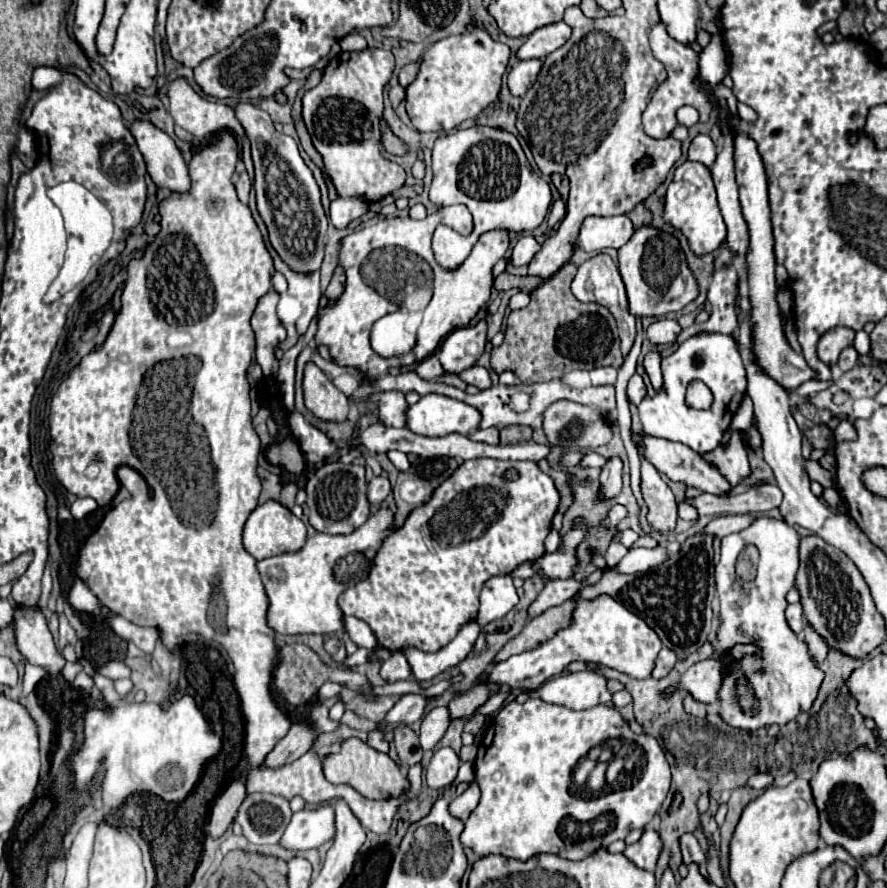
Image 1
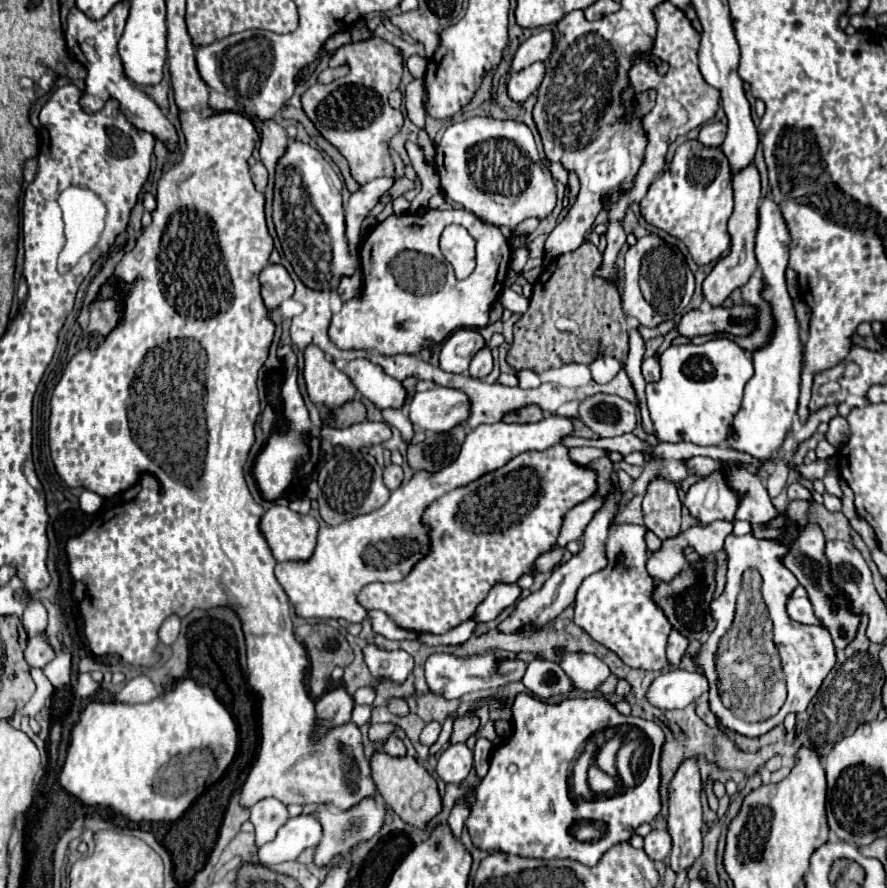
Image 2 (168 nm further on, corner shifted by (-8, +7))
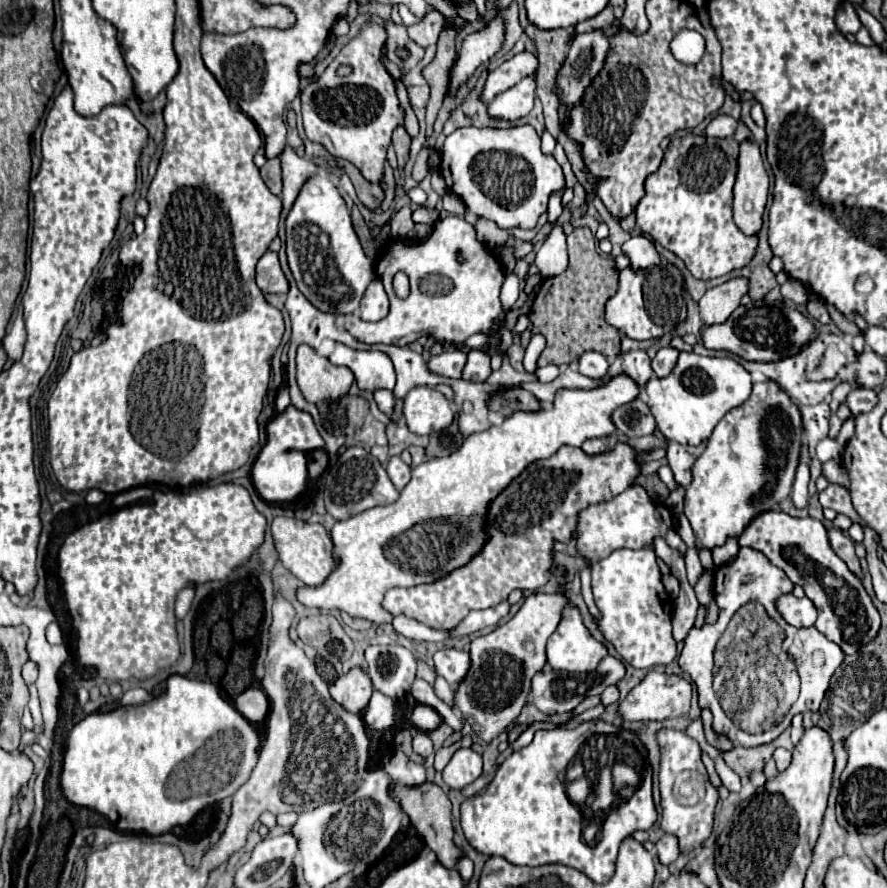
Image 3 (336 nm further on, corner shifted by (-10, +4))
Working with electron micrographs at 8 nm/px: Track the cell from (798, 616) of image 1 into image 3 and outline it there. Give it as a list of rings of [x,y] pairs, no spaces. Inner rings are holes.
[[[791,593],[781,595],[777,599],[777,609],[783,615],[783,619],[793,627],[813,627],[815,625],[817,611],[815,611],[815,605],[807,597],[797,599]]]

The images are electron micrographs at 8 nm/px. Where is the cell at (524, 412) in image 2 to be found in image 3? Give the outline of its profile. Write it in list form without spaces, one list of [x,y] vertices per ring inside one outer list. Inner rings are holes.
[[[511,389],[511,391],[499,391],[491,401],[489,409],[501,413],[503,417],[511,417],[517,411],[539,411],[539,401],[525,389]]]

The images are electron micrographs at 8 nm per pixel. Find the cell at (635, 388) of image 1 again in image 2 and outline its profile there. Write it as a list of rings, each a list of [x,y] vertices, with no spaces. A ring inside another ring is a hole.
[[[651,356],[643,360],[643,376],[647,382],[659,380],[659,356]]]

